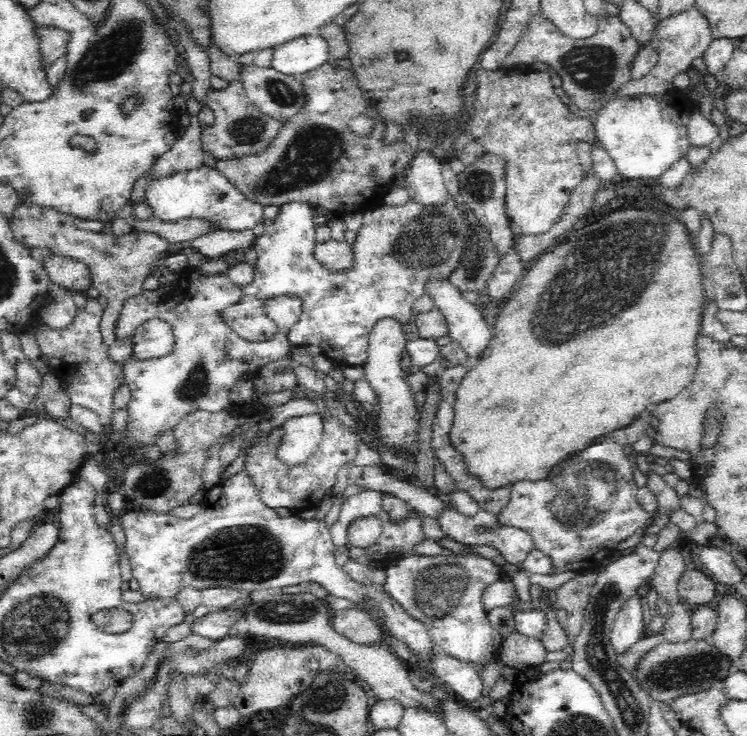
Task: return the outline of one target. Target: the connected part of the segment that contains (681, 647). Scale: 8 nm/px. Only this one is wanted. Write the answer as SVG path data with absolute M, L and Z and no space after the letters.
M691 638L679 643L662 641L661 644L656 644L640 658L631 673L648 696L671 705L678 696L696 694L712 687L722 692L723 678L730 672L730 666L731 662L713 647L710 640Z

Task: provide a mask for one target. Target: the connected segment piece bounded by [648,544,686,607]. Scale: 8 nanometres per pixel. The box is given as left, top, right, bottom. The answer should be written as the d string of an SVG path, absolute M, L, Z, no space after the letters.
M674 545L661 552L658 566L656 566L653 576L648 581L654 588L654 592L658 594L658 599L662 599L668 607L681 602L677 585L679 578L686 570L684 559Z

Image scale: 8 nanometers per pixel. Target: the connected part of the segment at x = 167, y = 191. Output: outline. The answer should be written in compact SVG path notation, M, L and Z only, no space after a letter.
M202 163L196 168L178 171L166 178L148 182L144 201L152 207L152 217L168 222L182 219L205 220L213 230L239 231L253 229L262 222L265 206L250 199L237 184L214 165Z

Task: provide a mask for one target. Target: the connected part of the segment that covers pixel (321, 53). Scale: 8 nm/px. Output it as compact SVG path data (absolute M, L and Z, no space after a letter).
M319 34L296 39L274 49L271 67L276 72L304 74L328 61L328 45Z

